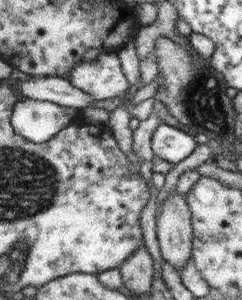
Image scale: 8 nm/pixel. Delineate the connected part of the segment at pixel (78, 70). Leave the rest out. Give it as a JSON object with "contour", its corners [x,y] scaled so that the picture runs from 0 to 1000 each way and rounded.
{"contour":[[[426,173],[388,200],[331,207],[298,233],[293,273],[397,333],[508,330],[541,293],[483,173]]]}

